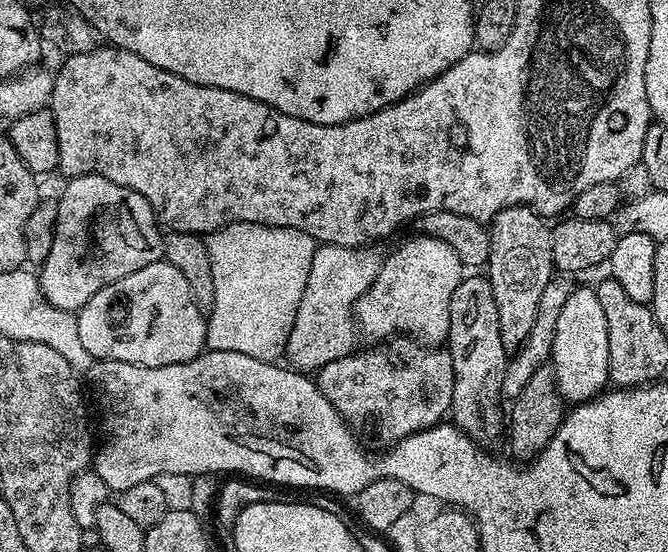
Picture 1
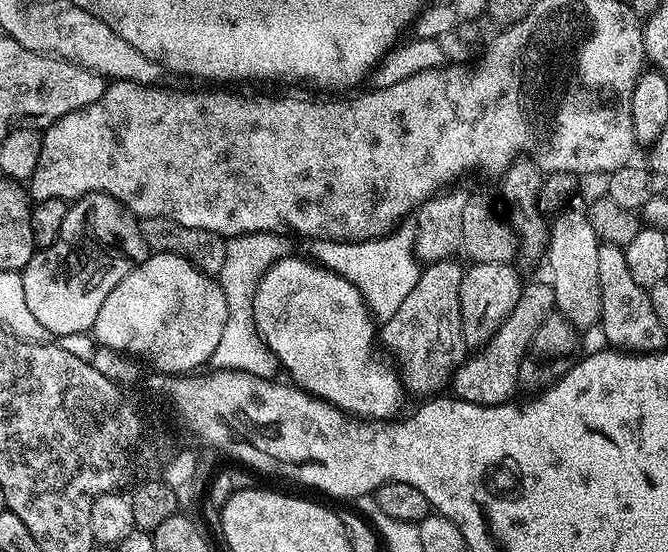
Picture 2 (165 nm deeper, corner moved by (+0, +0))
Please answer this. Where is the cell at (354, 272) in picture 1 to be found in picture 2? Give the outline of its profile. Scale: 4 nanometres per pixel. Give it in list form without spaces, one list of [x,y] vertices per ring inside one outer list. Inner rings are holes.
[[[404,217],[387,236],[362,243],[340,243],[332,239],[312,240],[309,255],[321,267],[345,277],[362,294],[364,303],[377,323],[383,324],[394,316],[403,299],[417,285],[421,267],[416,259],[415,217]]]

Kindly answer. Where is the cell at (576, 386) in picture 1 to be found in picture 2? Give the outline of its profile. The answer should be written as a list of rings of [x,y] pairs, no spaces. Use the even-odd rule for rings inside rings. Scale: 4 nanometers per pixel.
[[[561,211],[551,221],[546,249],[546,261],[552,271],[550,283],[556,299],[555,311],[565,316],[577,330],[595,329],[602,310],[602,290],[598,286],[598,250],[602,241],[583,211],[568,211]]]

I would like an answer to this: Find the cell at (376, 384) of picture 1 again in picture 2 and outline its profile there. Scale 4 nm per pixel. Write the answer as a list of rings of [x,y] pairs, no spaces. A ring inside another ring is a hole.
[[[455,259],[451,260],[438,260],[432,263],[429,263],[427,267],[423,269],[420,273],[420,277],[417,280],[417,285],[410,291],[410,294],[403,299],[402,306],[398,307],[398,310],[395,311],[394,316],[390,318],[389,321],[386,321],[382,324],[382,327],[378,332],[379,343],[384,343],[384,348],[389,352],[390,355],[396,359],[395,367],[398,369],[398,377],[402,385],[403,391],[405,393],[413,392],[414,395],[420,396],[419,398],[436,398],[445,391],[444,388],[453,383],[454,377],[456,375],[456,369],[464,363],[466,359],[466,353],[469,351],[470,346],[464,340],[464,335],[462,334],[462,310],[460,309],[460,283],[464,277],[465,269],[463,267],[459,268],[456,265],[457,261]]]

